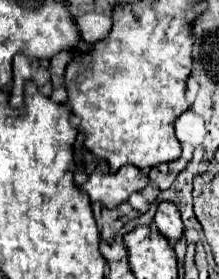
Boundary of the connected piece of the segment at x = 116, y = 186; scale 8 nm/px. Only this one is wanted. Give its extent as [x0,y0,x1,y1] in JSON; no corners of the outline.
[82,166,148,208]

